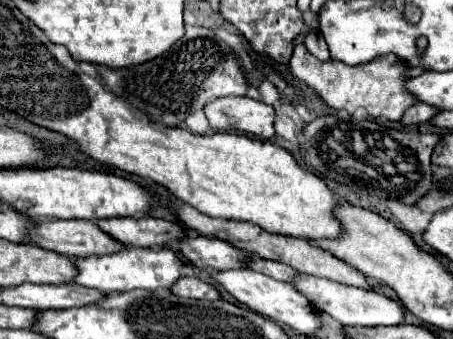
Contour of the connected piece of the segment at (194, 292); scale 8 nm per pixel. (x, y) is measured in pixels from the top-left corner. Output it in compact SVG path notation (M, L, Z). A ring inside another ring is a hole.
M182 277L170 291L178 297L188 297L188 299L208 299L208 301L220 299L220 291L214 285L204 283L196 277Z

